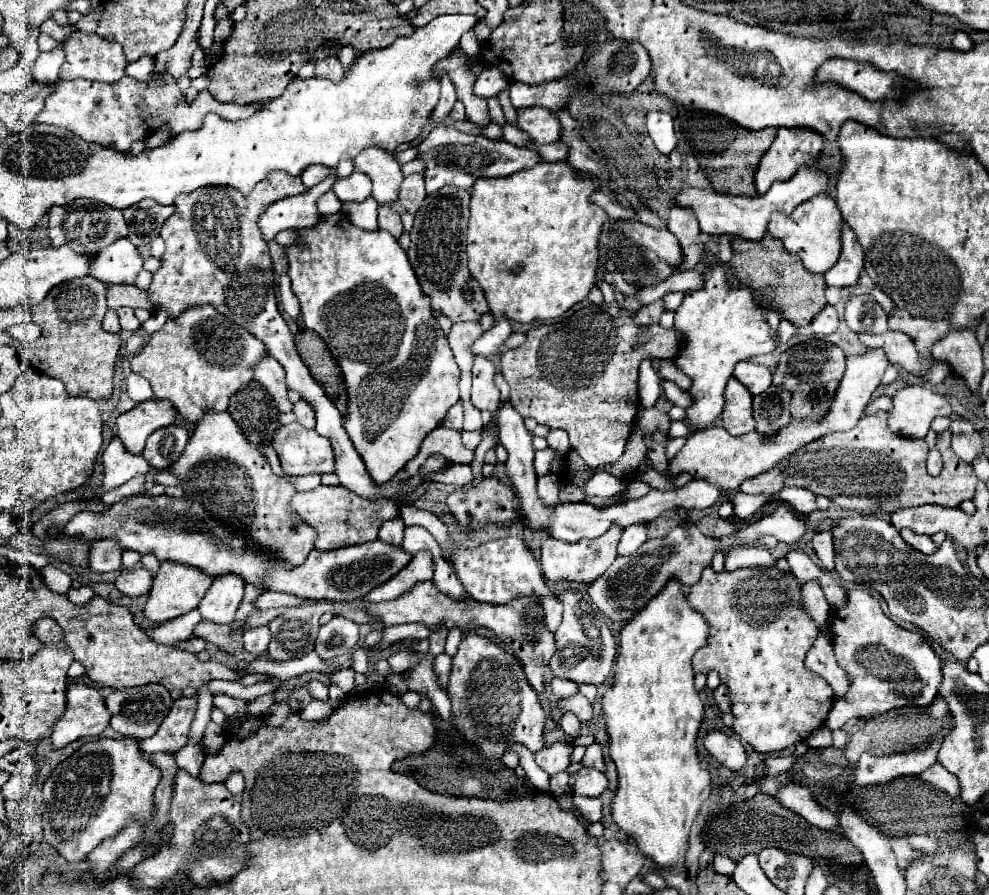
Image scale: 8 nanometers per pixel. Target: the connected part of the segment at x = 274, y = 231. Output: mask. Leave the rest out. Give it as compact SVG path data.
M332 167L328 177L316 187L308 189L308 193L288 197L288 199L282 199L280 203L270 205L260 217L260 229L264 239L272 241L284 229L302 229L302 227L316 225L320 217L316 211L316 195L330 191L334 181L336 181L336 169Z

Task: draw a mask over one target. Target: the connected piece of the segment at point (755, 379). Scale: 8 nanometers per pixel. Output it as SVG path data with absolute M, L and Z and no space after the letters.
M740 361L734 367L734 377L748 387L748 391L752 395L760 395L762 391L766 391L772 385L772 373L768 367L764 365L756 365L752 361Z

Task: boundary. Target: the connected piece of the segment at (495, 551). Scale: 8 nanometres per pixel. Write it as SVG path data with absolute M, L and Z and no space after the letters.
M520 537L496 539L496 541L480 545L474 551L460 549L454 555L454 569L464 589L474 601L508 603L516 595L530 595L530 593L552 595L540 577L540 567L536 563L534 553L528 549L526 541Z

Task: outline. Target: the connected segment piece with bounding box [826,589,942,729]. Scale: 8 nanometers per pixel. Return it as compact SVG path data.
M848 591L848 603L844 609L836 611L834 619L836 629L834 633L834 653L838 665L850 675L852 685L848 697L834 703L830 715L828 715L828 729L840 729L846 721L854 717L864 715L876 715L890 709L914 705L914 707L928 707L936 699L942 683L942 661L934 653L934 649L928 645L928 641L918 631L906 631L892 623L880 609L880 603L876 597L872 597L868 591Z

